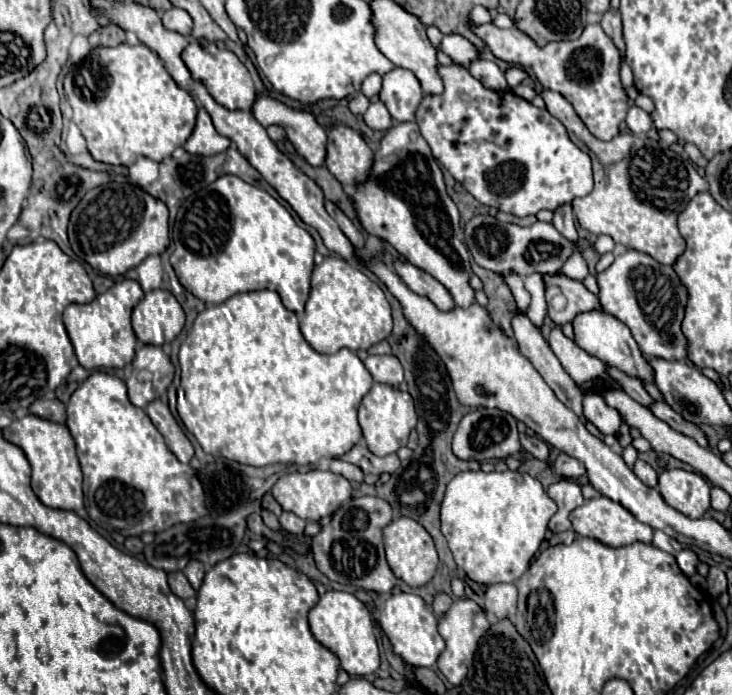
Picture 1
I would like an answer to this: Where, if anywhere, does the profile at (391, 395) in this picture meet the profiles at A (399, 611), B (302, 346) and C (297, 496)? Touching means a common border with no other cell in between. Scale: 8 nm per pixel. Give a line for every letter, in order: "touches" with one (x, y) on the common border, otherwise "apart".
A: apart
B: touches (358, 409)
C: apart

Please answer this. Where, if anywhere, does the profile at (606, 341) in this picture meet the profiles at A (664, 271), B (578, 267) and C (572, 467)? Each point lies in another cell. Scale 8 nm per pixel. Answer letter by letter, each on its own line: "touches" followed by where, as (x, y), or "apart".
A: touches (628, 328)
B: apart
C: apart

